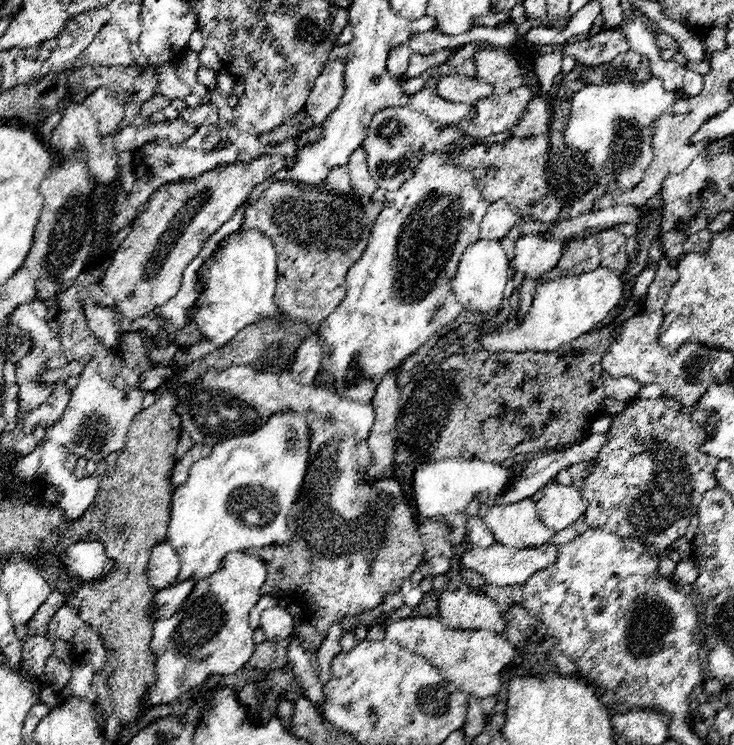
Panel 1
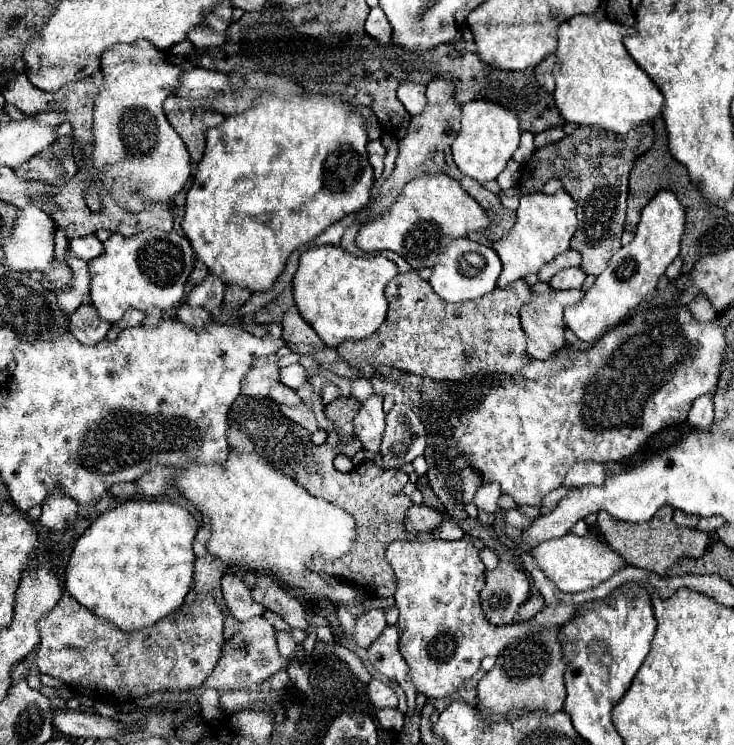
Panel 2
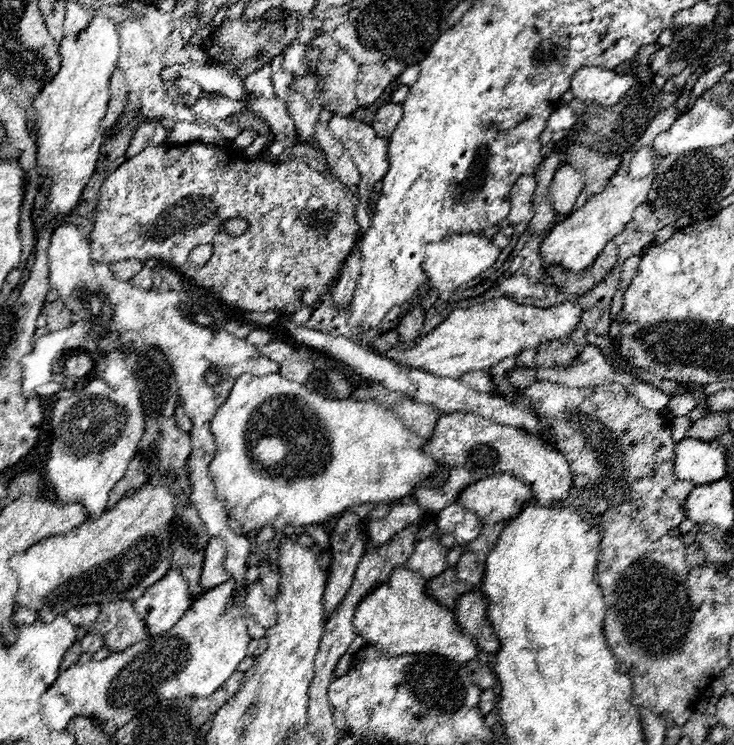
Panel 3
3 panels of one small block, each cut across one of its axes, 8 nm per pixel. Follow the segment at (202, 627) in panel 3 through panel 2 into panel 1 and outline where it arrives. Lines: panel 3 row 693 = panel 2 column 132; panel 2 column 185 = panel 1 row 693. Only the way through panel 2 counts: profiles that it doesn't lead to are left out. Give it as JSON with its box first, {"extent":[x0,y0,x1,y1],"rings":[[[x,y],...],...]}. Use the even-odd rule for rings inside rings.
{"extent":[142,552,266,710],"rings":[[[232,552],[226,558],[222,558],[220,570],[216,570],[212,576],[200,580],[194,586],[192,596],[186,598],[186,602],[174,616],[154,622],[154,630],[152,630],[154,636],[152,636],[150,652],[156,656],[156,682],[154,686],[148,688],[142,700],[146,710],[152,710],[164,704],[174,704],[180,700],[182,694],[204,686],[204,682],[210,676],[234,674],[250,660],[254,652],[254,640],[252,640],[254,630],[248,624],[248,614],[252,606],[258,602],[258,598],[262,596],[260,586],[264,584],[264,580],[266,580],[266,564],[262,560],[252,558],[244,552]]]}

